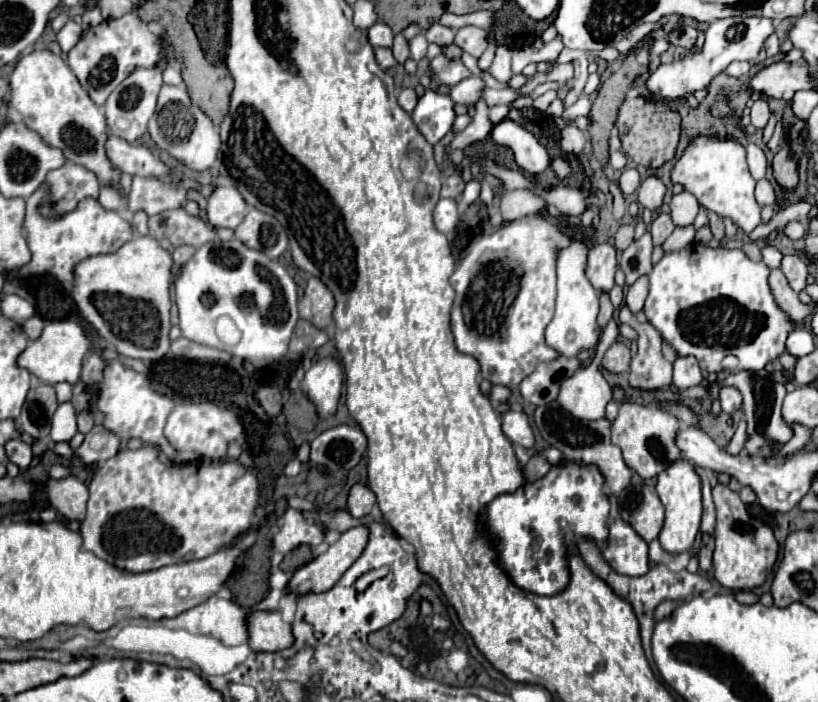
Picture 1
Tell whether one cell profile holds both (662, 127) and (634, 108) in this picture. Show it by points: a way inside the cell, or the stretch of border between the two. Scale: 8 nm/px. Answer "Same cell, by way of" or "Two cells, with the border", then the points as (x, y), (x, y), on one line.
Same cell, by way of (656, 130)

